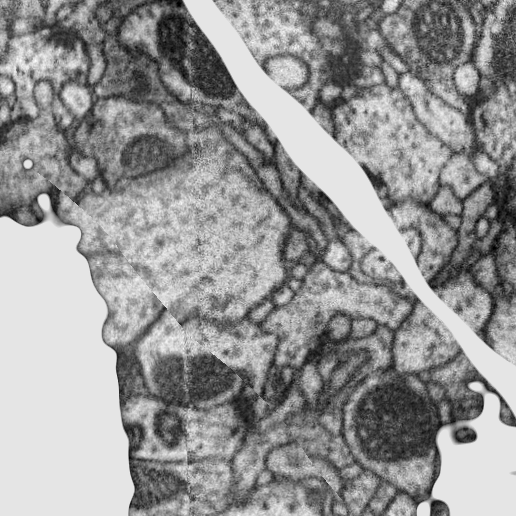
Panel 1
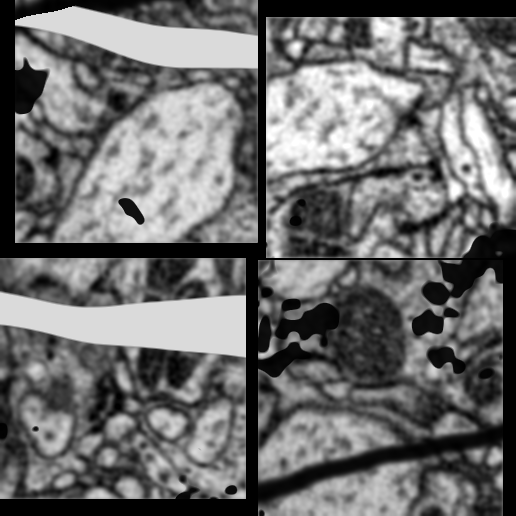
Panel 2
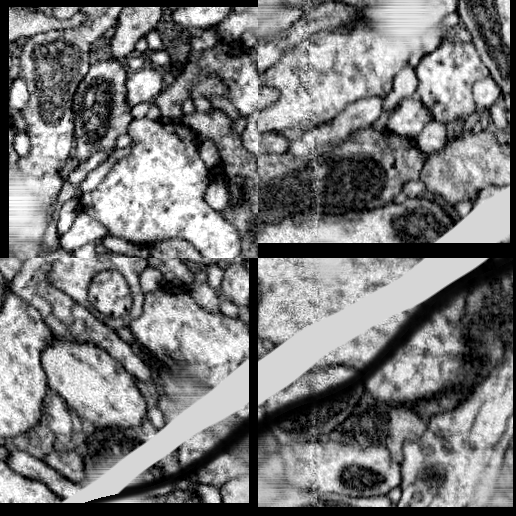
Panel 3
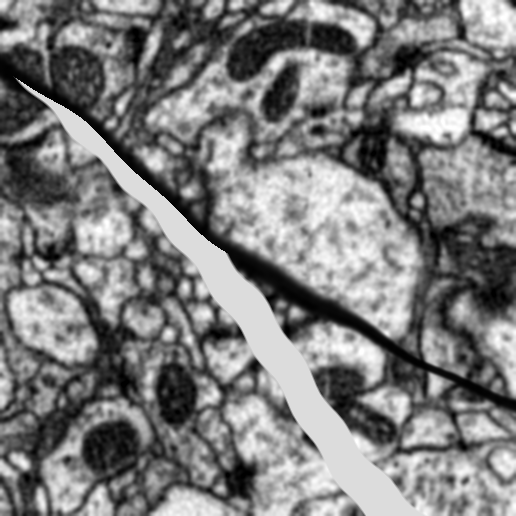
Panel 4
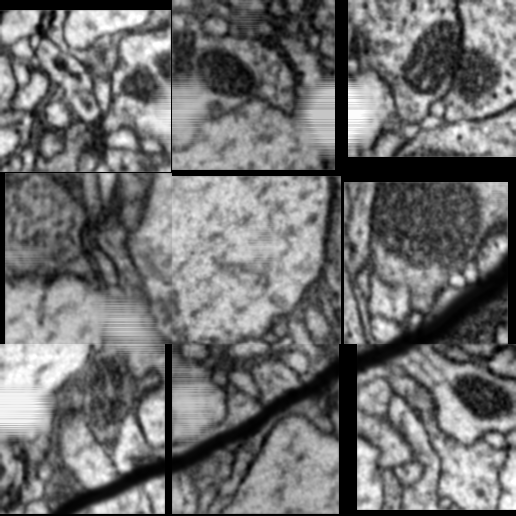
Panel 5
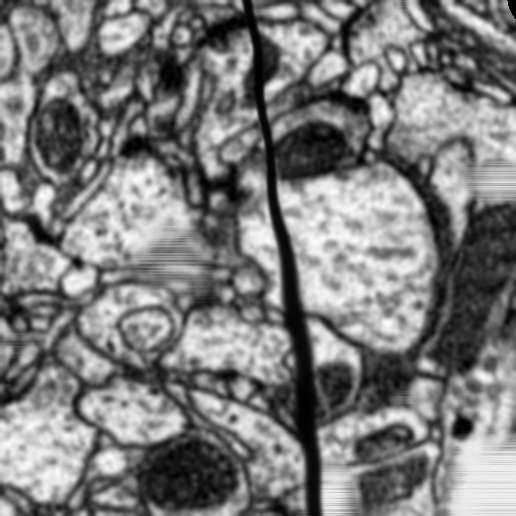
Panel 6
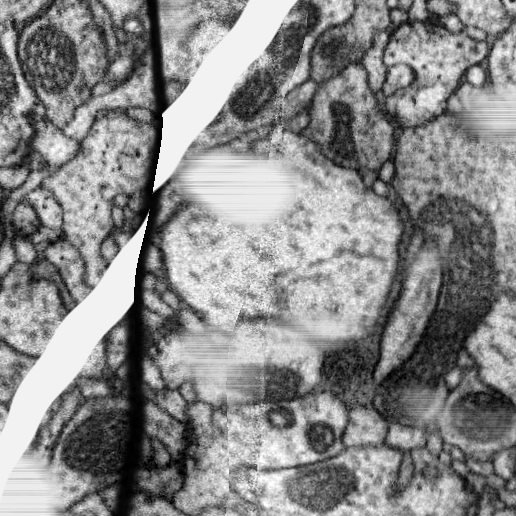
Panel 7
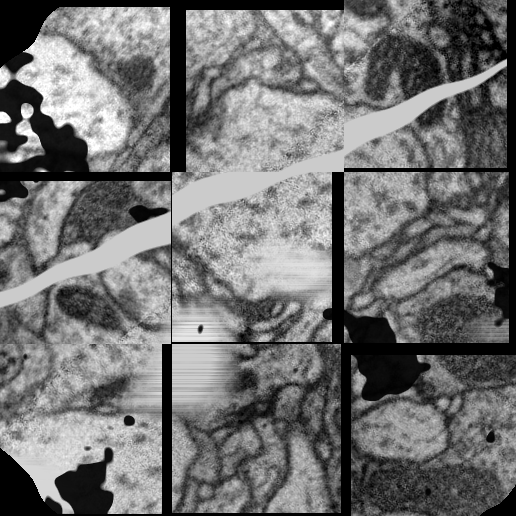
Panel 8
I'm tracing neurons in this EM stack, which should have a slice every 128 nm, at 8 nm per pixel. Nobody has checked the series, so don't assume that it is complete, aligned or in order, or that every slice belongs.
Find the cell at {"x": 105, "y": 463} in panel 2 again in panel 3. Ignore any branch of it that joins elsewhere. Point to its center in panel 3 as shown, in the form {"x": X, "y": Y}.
{"x": 411, "y": 117}

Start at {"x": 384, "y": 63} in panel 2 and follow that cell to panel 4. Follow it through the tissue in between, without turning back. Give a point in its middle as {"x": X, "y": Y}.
{"x": 159, "y": 475}

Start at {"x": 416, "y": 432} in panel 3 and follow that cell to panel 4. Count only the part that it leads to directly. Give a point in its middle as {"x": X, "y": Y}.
{"x": 432, "y": 426}

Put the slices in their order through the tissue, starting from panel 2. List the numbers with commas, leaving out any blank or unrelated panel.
2, 5, 8, 4, 7, 1, 6, 3

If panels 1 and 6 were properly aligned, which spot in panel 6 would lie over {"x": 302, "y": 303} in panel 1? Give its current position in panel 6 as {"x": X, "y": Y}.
{"x": 249, "y": 332}

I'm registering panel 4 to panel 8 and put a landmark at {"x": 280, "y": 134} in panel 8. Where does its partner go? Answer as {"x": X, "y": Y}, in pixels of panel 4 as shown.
{"x": 328, "y": 211}

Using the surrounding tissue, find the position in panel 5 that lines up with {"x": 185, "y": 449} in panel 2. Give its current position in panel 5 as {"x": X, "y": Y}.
{"x": 76, "y": 36}

